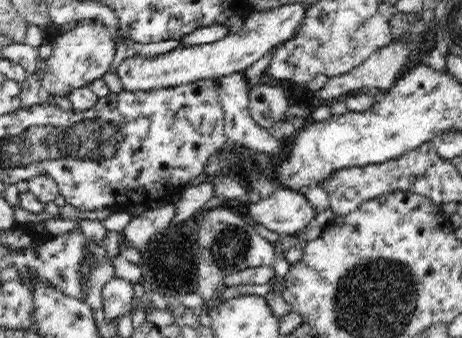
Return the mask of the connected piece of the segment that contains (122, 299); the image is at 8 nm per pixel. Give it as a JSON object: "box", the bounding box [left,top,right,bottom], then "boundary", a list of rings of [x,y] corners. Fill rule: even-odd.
{"box":[101,277,135,320],"boundary":[[[113,277],[101,287],[101,298],[104,318],[119,320],[130,312],[129,304],[135,300],[133,284]]]}

